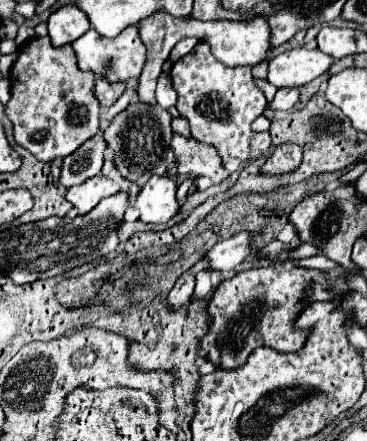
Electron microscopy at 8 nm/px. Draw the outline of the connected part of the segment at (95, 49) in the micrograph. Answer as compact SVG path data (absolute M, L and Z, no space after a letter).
M132 25L128 29L124 29L118 37L102 37L98 31L90 29L86 35L82 35L80 39L76 39L72 43L72 49L78 57L78 67L82 71L92 71L98 77L104 77L110 83L128 83L128 81L138 81L146 63L146 47L140 41L138 29Z

